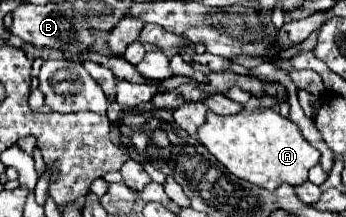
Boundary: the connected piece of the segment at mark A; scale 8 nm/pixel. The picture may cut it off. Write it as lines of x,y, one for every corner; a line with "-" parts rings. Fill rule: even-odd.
243,110
235,116
205,114
205,124
197,130
199,142
237,178
249,180
267,190
281,184
299,186
307,180
309,168
319,164
321,152
315,150
299,132
299,128
275,110

